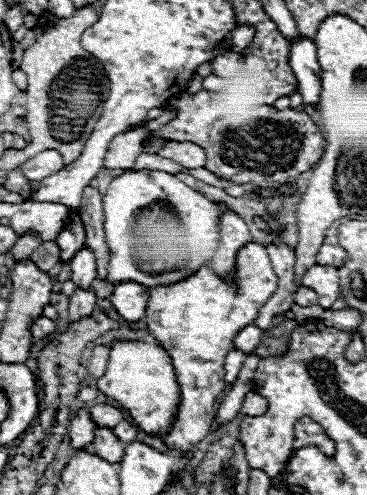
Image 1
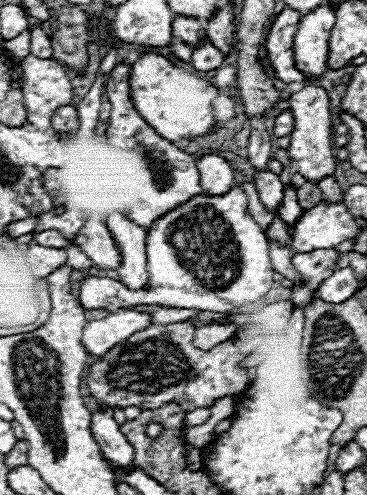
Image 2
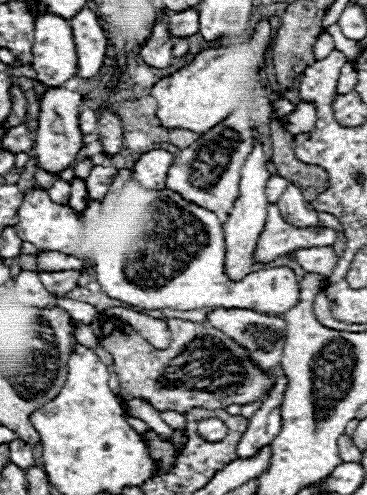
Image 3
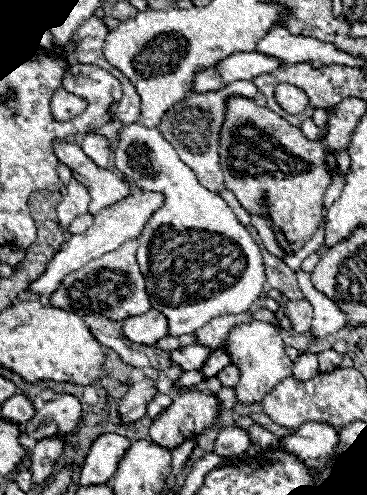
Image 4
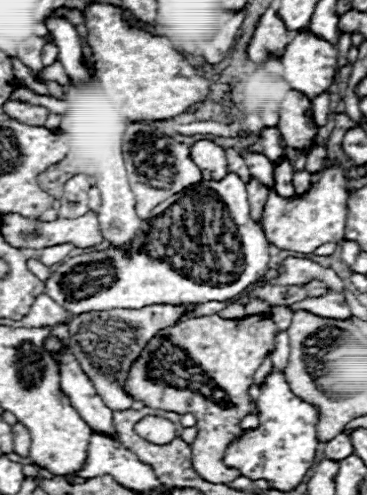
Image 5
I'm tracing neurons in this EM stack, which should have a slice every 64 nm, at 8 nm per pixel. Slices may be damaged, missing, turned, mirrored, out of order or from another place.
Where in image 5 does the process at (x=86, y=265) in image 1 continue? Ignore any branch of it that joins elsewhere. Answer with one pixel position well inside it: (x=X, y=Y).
(x=260, y=168)

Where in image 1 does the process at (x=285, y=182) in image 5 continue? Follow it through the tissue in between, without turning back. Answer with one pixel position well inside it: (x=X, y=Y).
(x=71, y=240)

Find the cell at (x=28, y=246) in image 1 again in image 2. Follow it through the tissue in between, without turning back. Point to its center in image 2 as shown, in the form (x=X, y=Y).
(x=329, y=188)

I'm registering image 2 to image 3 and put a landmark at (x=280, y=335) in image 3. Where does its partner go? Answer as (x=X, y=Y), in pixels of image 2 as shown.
(x=86, y=335)

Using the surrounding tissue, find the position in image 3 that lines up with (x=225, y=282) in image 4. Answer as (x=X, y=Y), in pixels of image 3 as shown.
(x=130, y=252)

